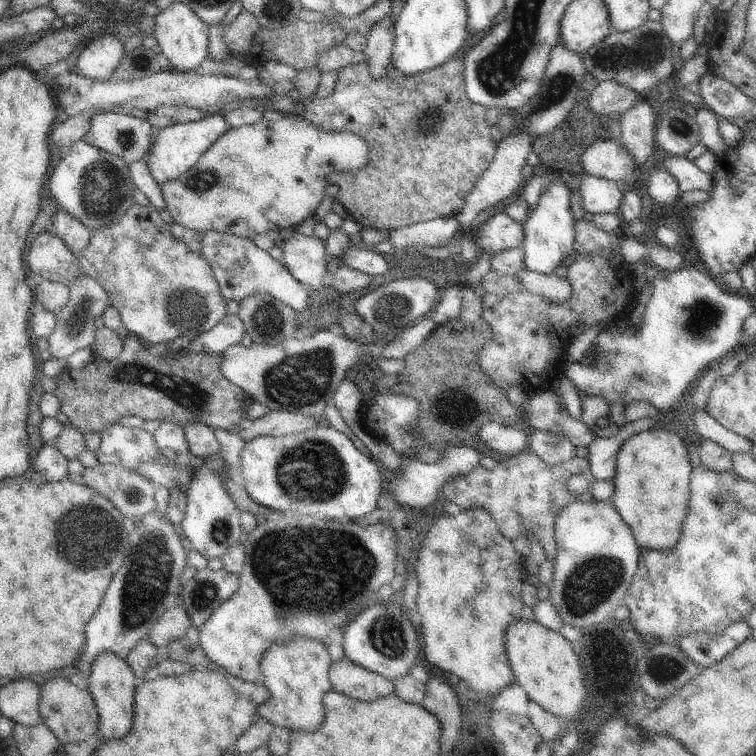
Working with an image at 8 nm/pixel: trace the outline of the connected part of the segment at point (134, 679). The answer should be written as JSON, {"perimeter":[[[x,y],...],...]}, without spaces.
{"perimeter":[[[112,651],[101,652],[92,663],[87,688],[96,703],[99,716],[98,734],[102,740],[121,739],[130,730],[138,684],[140,684],[140,679],[134,674],[128,663],[123,657]]]}

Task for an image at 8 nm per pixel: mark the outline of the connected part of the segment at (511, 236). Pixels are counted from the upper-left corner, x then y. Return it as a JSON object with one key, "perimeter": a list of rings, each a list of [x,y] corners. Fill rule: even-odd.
{"perimeter":[[[506,211],[491,216],[476,233],[476,245],[490,256],[520,247],[524,236],[523,225],[512,220]]]}

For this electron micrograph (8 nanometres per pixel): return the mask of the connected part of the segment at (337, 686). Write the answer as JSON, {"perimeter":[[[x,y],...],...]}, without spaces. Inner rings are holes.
{"perimeter":[[[346,656],[331,663],[329,677],[332,689],[353,699],[374,700],[376,697],[394,693],[391,680],[358,666]]]}

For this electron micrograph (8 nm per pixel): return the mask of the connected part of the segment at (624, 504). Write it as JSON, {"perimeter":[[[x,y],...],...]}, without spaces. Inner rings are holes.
{"perimeter":[[[664,425],[634,434],[617,450],[615,491],[611,500],[632,529],[641,550],[669,549],[681,537],[693,469],[684,440]]]}

